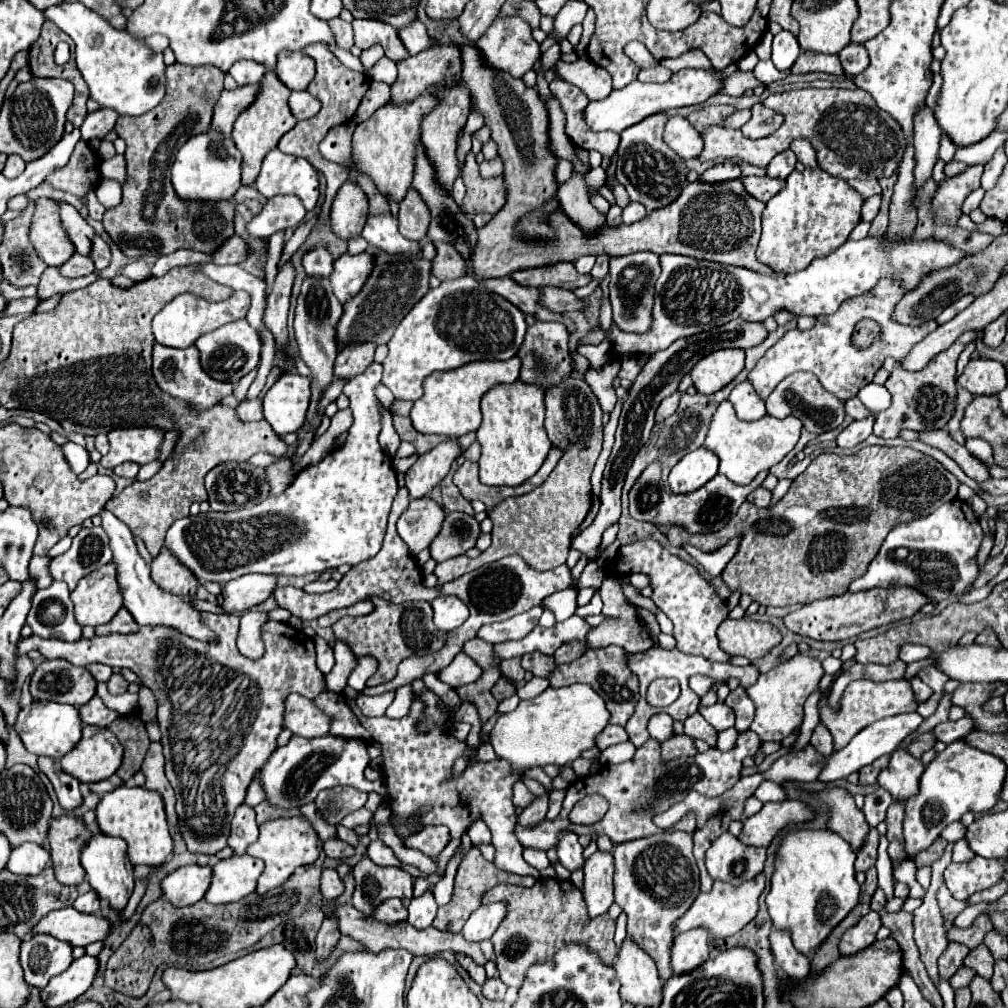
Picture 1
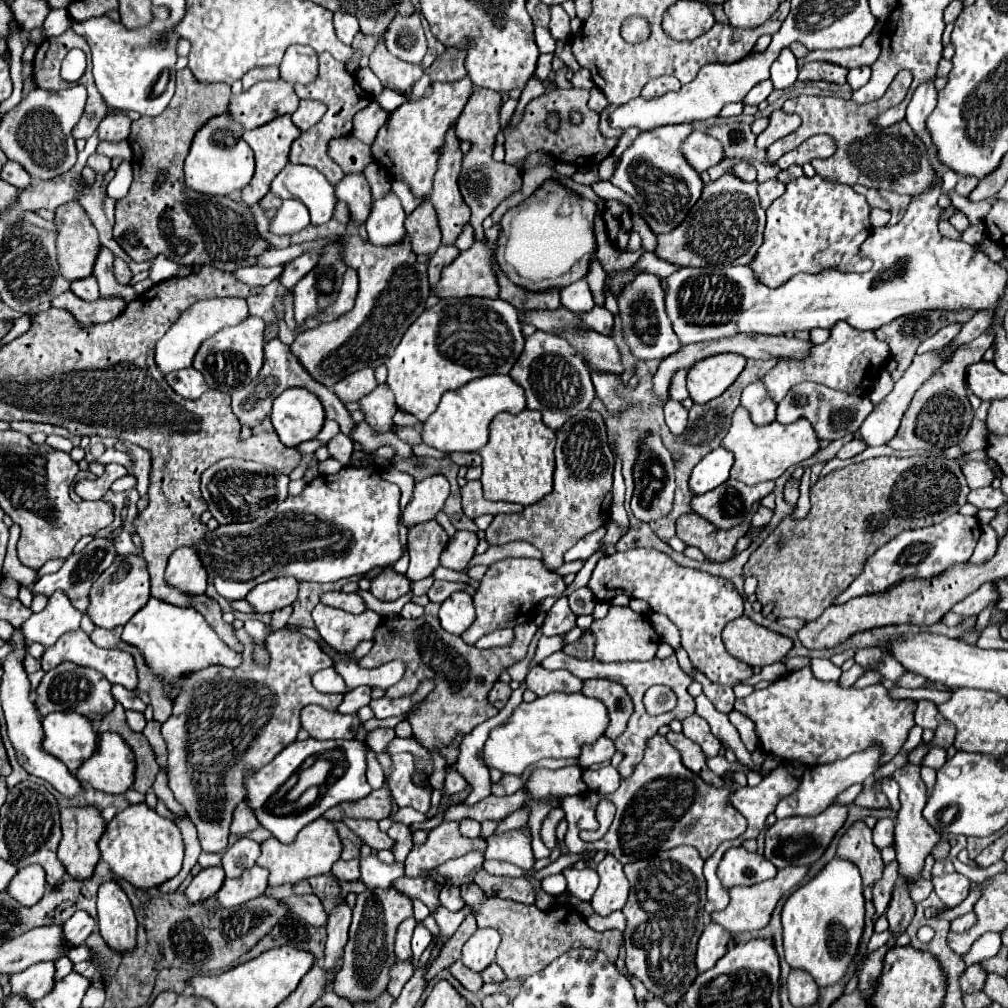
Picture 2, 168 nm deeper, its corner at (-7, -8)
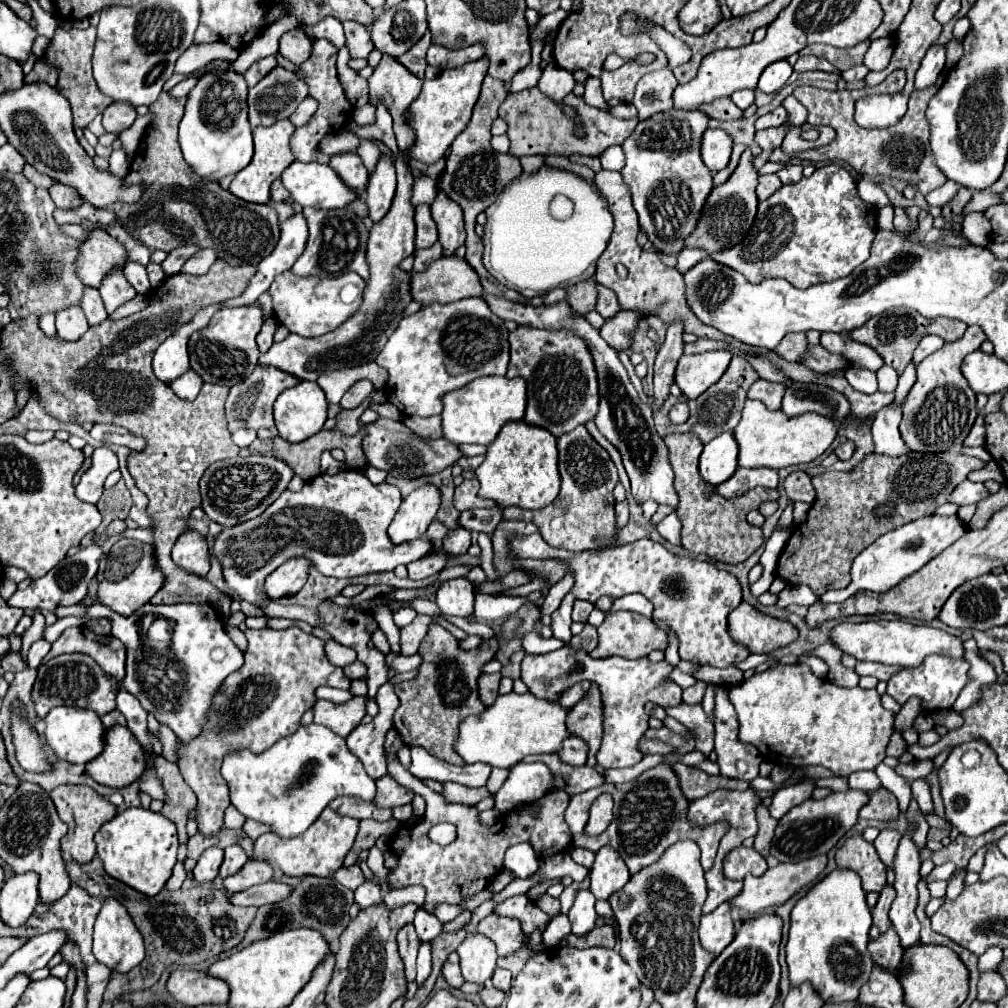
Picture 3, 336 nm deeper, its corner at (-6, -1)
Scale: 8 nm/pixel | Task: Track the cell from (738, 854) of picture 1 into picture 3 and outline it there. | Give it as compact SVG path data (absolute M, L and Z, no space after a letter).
M738 846L730 850L724 858L724 876L730 880L744 880L744 876L760 876L768 870L766 858L754 848Z

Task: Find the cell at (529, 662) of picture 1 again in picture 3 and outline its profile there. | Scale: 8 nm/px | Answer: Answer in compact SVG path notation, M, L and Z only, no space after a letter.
M578 682L578 684L574 684L572 688L568 688L568 690L564 690L562 694L560 694L560 704L564 704L564 706L568 706L568 708L572 708L582 696L584 696L584 692L588 690L588 682Z

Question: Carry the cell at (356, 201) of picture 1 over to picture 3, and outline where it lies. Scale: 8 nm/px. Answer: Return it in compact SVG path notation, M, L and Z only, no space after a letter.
M340 154L340 156L332 156L330 166L334 168L334 172L342 178L342 182L358 192L358 196L366 190L368 184L368 170L364 168L362 160L358 158L358 154Z

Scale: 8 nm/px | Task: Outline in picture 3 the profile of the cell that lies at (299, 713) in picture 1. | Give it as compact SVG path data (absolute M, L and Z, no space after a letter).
M356 696L346 704L334 704L330 700L318 700L312 708L314 722L330 728L334 734L346 738L366 714L364 710L364 696Z

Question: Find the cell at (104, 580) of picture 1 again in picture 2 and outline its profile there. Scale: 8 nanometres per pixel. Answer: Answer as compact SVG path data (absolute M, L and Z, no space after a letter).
M137 553L117 555L111 567L95 581L89 597L91 597L91 603L87 613L97 627L115 629L119 625L125 625L141 607L145 607L145 603L151 597L151 581L149 581L145 559Z

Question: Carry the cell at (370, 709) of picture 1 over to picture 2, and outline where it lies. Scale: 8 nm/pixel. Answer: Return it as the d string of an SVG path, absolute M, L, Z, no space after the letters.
M375 729L367 733L367 743L375 753L385 753L387 745L395 739L395 731L393 729Z

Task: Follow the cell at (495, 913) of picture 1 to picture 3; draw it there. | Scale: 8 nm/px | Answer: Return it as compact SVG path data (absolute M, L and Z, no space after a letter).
M472 932L466 936L466 940L458 946L460 956L460 968L466 978L466 982L480 982L484 984L490 980L494 968L496 968L496 944L478 932Z

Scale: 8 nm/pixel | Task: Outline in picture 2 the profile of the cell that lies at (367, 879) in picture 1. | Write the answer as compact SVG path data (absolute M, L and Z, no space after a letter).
M365 889L361 895L357 895L343 965L333 981L333 989L339 997L355 1005L373 1003L379 995L383 995L389 983L389 971L395 965L395 933L401 921L405 921L407 917L413 917L413 905L409 897L401 895L395 889Z

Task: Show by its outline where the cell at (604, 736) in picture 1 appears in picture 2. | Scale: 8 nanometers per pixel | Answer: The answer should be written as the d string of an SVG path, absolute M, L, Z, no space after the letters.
M601 737L601 739L597 739L597 743L587 743L585 747L581 747L579 765L581 765L583 769L589 769L591 765L611 761L613 755L615 755L615 745L613 745L613 741Z

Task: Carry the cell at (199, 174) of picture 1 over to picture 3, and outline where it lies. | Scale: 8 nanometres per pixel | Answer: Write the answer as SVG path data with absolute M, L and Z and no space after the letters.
M228 70L224 74L206 74L190 90L186 112L184 112L184 118L180 120L180 148L182 148L184 160L200 178L220 182L224 176L236 174L250 164L254 154L254 143L252 126L248 122L248 110L246 110L246 94L248 94L248 86L244 78L234 70Z

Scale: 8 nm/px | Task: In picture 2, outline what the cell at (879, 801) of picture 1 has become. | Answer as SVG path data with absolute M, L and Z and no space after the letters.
M879 819L873 829L873 843L881 851L885 847L893 847L893 821L891 819Z

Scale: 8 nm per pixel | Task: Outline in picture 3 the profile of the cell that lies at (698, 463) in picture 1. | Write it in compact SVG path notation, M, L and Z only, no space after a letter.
M732 432L716 436L714 440L710 440L704 446L704 450L700 454L702 480L710 486L722 484L736 472L736 468L738 468L736 458L738 458L738 444L736 444Z

